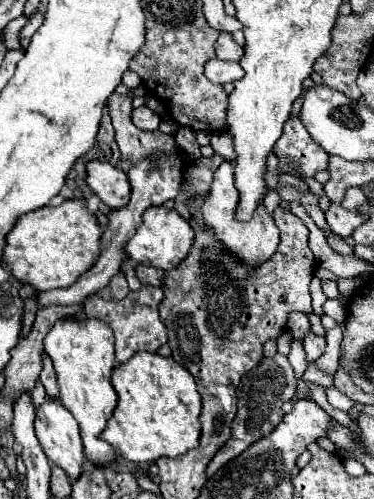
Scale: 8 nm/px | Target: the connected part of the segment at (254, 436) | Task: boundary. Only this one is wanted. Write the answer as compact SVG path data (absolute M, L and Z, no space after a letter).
M280 352L274 358L262 358L262 362L246 372L240 380L240 386L236 388L236 400L238 400L238 412L232 420L232 436L230 440L216 452L216 456L206 466L206 478L210 478L218 468L222 468L226 462L236 458L242 450L246 450L250 444L254 444L258 438L266 436L274 426L282 420L280 406L294 398L296 392L296 378L294 370L288 362L288 356L282 356Z

